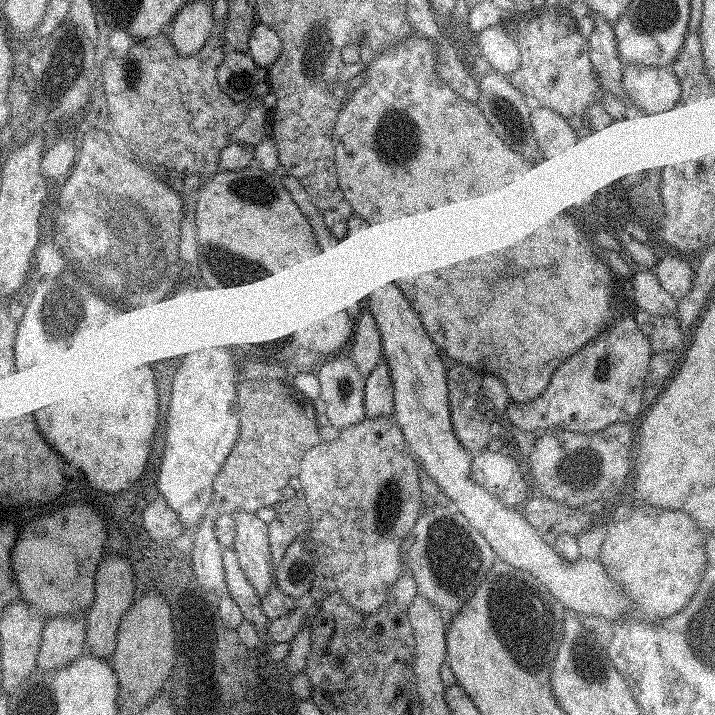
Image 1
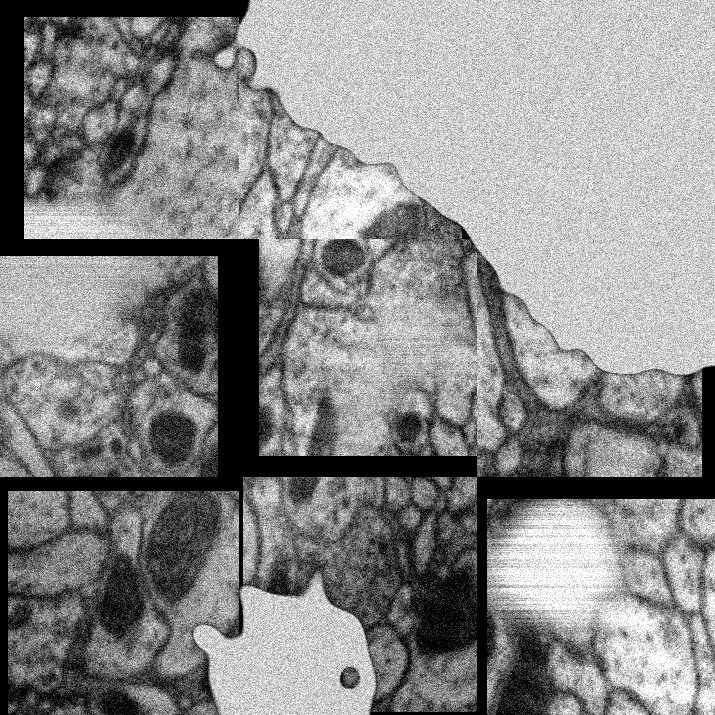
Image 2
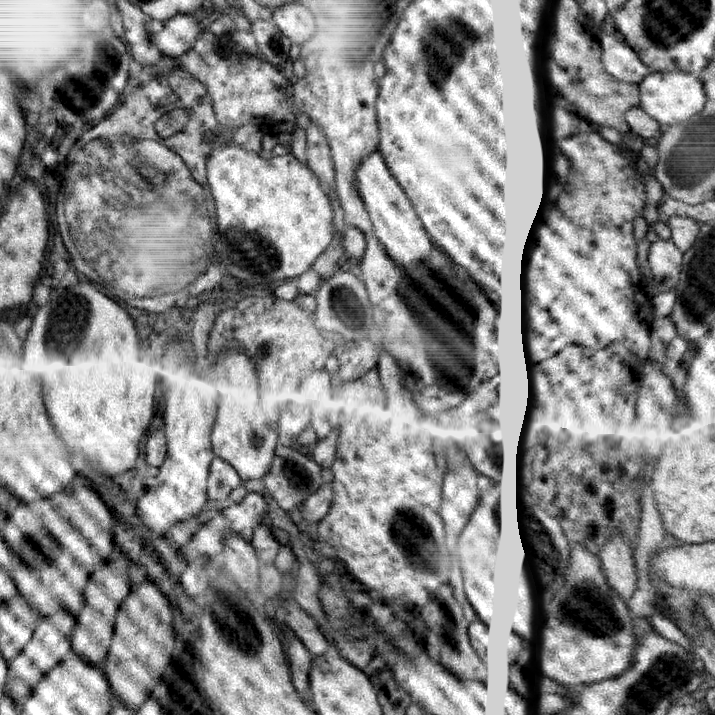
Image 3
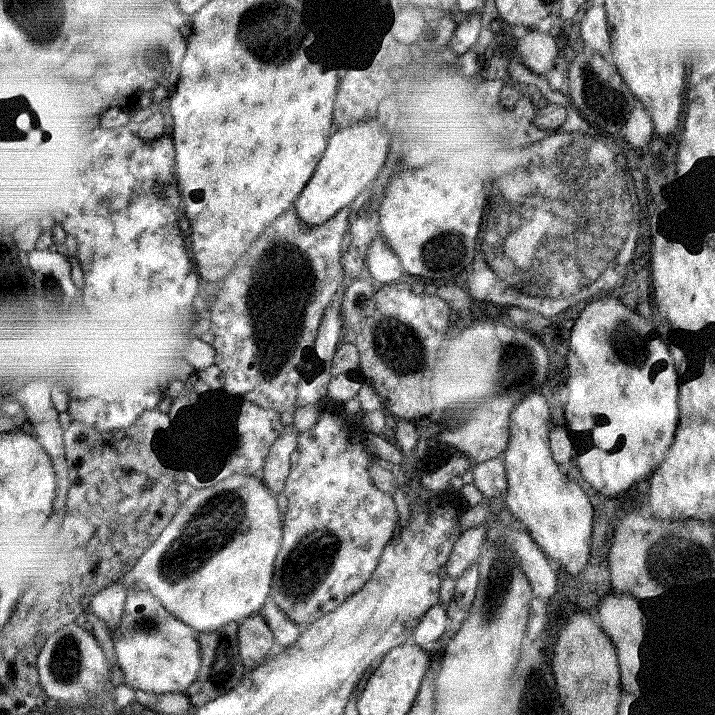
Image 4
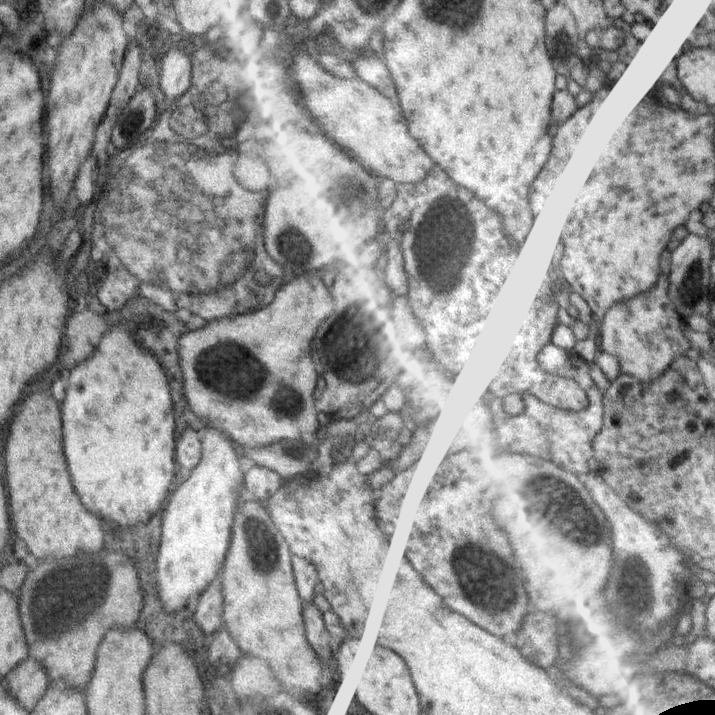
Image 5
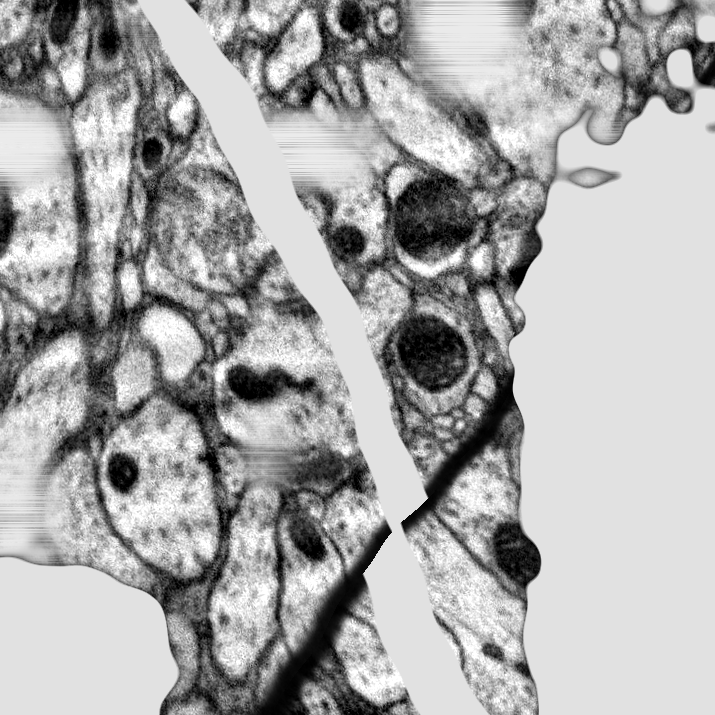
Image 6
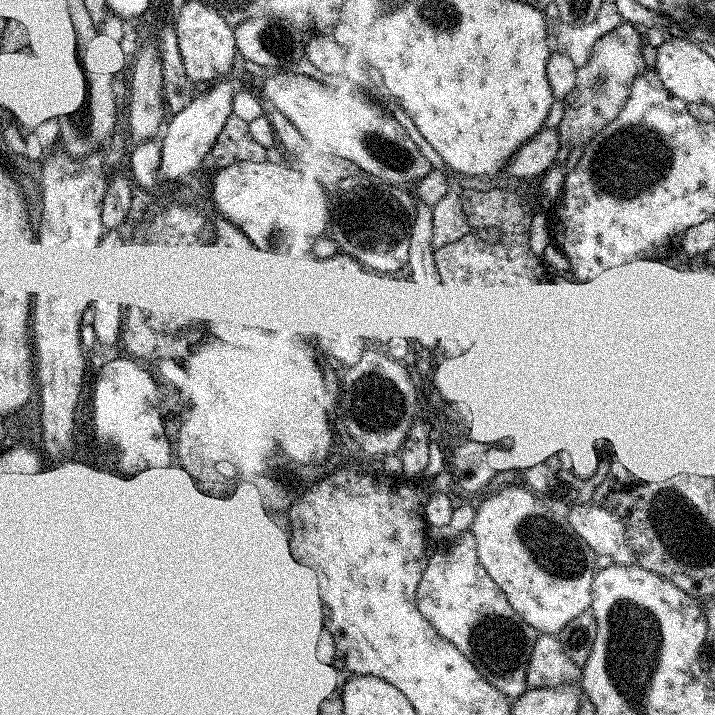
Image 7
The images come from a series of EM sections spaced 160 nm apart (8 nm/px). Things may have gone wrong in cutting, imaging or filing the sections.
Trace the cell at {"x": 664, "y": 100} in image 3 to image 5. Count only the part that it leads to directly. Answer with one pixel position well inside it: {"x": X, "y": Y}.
{"x": 706, "y": 75}

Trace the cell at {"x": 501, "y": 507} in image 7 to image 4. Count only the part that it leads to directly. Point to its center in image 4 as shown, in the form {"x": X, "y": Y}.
{"x": 213, "y": 566}

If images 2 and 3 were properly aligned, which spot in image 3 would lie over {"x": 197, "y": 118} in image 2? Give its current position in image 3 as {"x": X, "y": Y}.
{"x": 494, "y": 125}

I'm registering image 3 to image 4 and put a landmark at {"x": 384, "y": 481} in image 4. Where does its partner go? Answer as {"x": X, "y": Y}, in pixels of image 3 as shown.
{"x": 335, "y": 482}

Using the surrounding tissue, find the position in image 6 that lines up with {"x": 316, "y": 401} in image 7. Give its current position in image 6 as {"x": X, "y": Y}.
{"x": 382, "y": 356}

